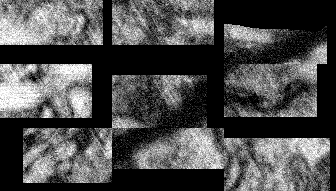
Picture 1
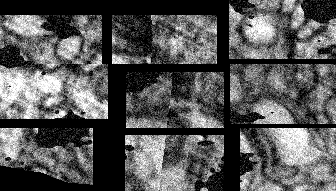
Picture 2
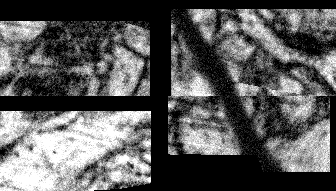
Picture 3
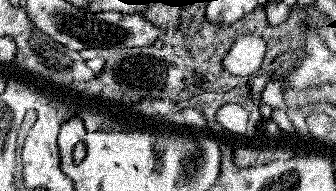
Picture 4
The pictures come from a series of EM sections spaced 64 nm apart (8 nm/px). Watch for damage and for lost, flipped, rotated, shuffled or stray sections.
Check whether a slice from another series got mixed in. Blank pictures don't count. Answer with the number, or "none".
3

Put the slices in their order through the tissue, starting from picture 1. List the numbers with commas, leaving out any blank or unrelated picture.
1, 4, 2

